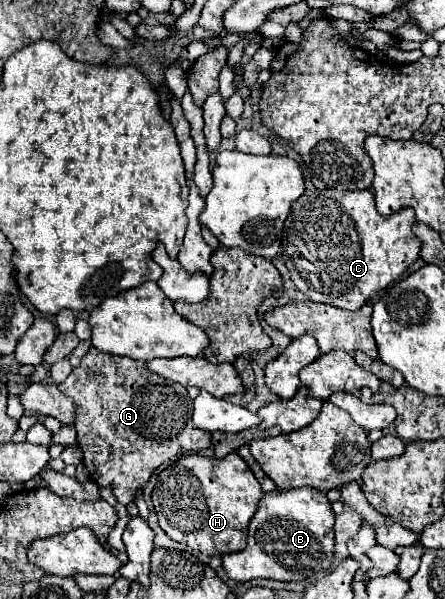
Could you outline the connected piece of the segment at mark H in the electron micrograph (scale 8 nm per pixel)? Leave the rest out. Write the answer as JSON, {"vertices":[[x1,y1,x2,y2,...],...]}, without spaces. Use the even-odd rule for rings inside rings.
{"vertices":[[193,453,159,471,151,501,161,529,173,541,205,555,225,555,245,549,247,525,261,497,259,481,237,453,229,453,223,459]]}

